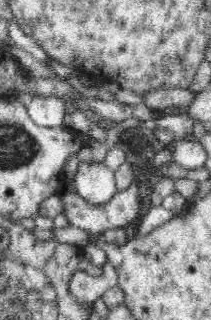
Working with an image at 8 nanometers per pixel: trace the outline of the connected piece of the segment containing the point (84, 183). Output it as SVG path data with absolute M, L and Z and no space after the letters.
M80 162L72 182L78 195L94 206L107 204L117 192L114 172L104 162Z

